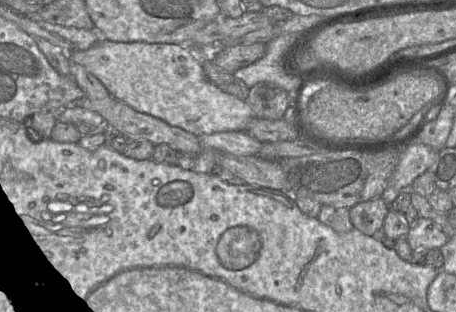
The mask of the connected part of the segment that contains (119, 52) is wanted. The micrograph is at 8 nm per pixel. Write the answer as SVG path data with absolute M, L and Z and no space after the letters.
M100 39L87 50L66 51L69 60L82 65L93 74L117 100L134 110L159 118L171 126L180 127L196 136L229 131L245 131L248 123L255 117L246 101L228 94L205 76L201 59L191 50L191 45L114 42Z

